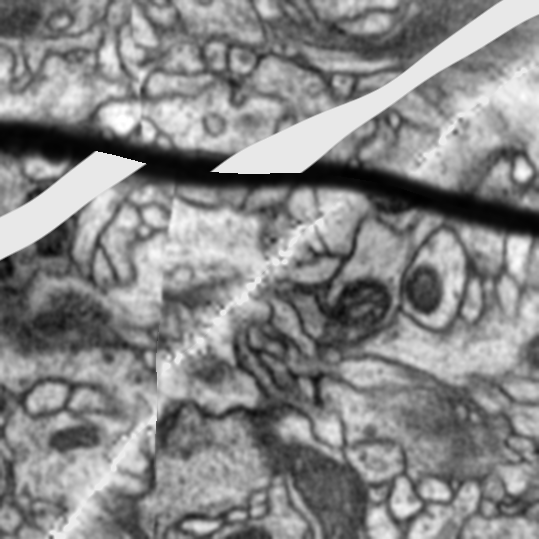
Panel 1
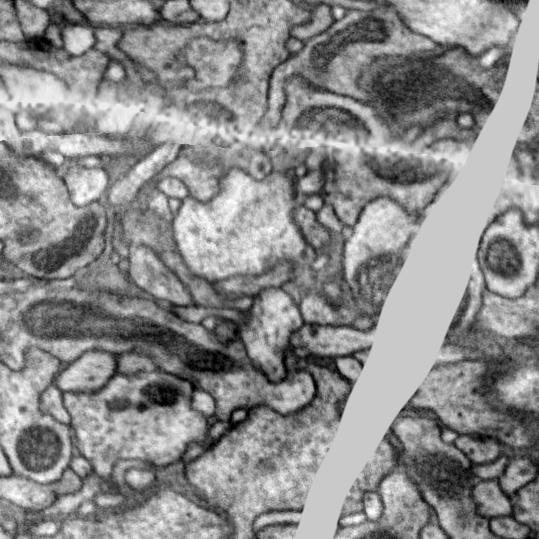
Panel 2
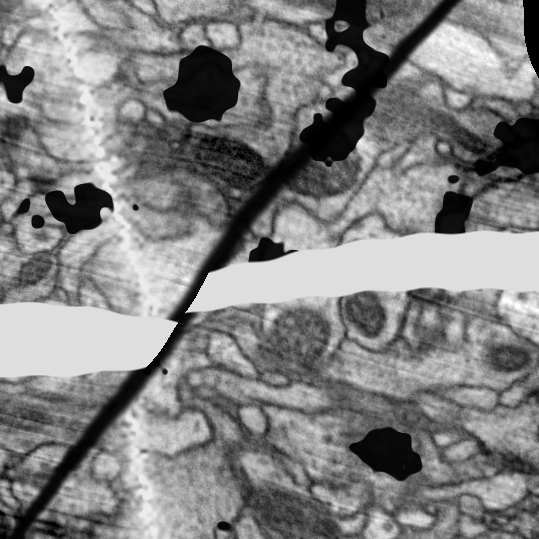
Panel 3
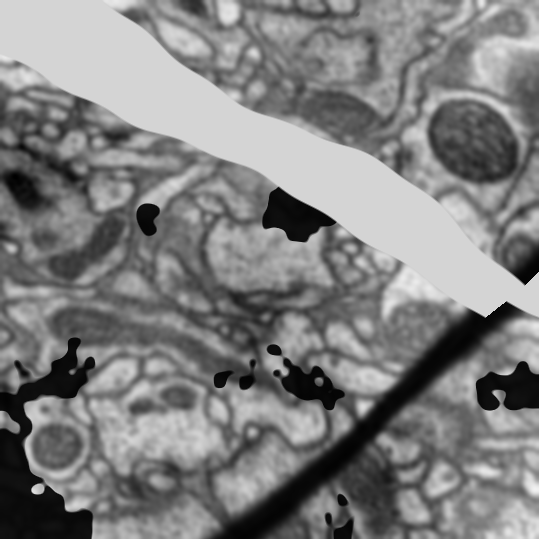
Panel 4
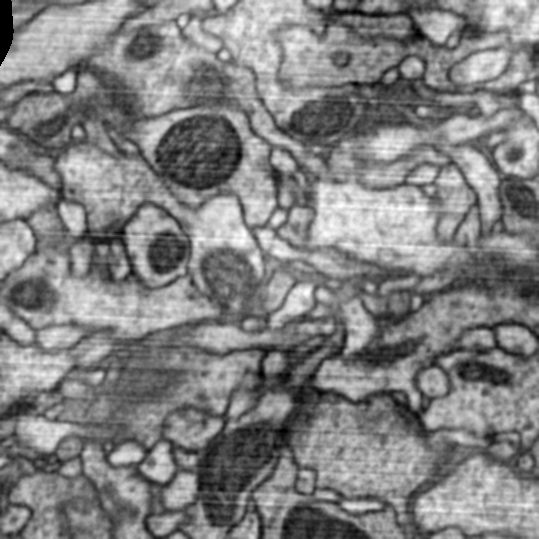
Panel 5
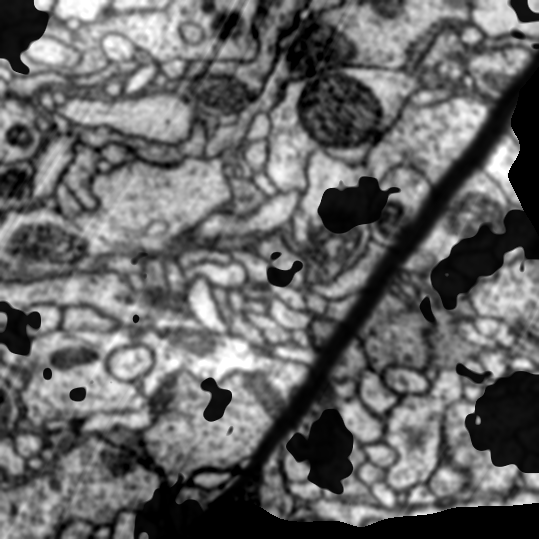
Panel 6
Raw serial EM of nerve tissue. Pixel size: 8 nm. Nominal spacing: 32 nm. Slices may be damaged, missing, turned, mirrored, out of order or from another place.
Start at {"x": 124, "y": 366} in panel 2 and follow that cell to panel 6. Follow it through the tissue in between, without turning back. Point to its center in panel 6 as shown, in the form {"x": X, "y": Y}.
{"x": 76, "y": 318}

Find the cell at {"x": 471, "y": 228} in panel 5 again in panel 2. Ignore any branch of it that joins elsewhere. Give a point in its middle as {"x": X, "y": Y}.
{"x": 148, "y": 272}

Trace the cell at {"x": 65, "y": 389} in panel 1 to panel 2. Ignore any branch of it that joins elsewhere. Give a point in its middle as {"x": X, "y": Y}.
{"x": 87, "y": 375}

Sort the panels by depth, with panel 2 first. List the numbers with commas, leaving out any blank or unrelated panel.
2, 4, 3, 5, 1, 6

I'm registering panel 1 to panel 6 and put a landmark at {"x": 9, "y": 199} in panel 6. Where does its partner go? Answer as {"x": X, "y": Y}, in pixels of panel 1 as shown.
{"x": 44, "y": 255}

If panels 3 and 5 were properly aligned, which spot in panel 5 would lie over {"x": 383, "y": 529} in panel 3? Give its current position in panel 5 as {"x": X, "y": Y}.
{"x": 156, "y": 464}

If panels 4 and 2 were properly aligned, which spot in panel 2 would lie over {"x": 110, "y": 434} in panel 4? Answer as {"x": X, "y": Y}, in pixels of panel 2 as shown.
{"x": 89, "y": 433}

